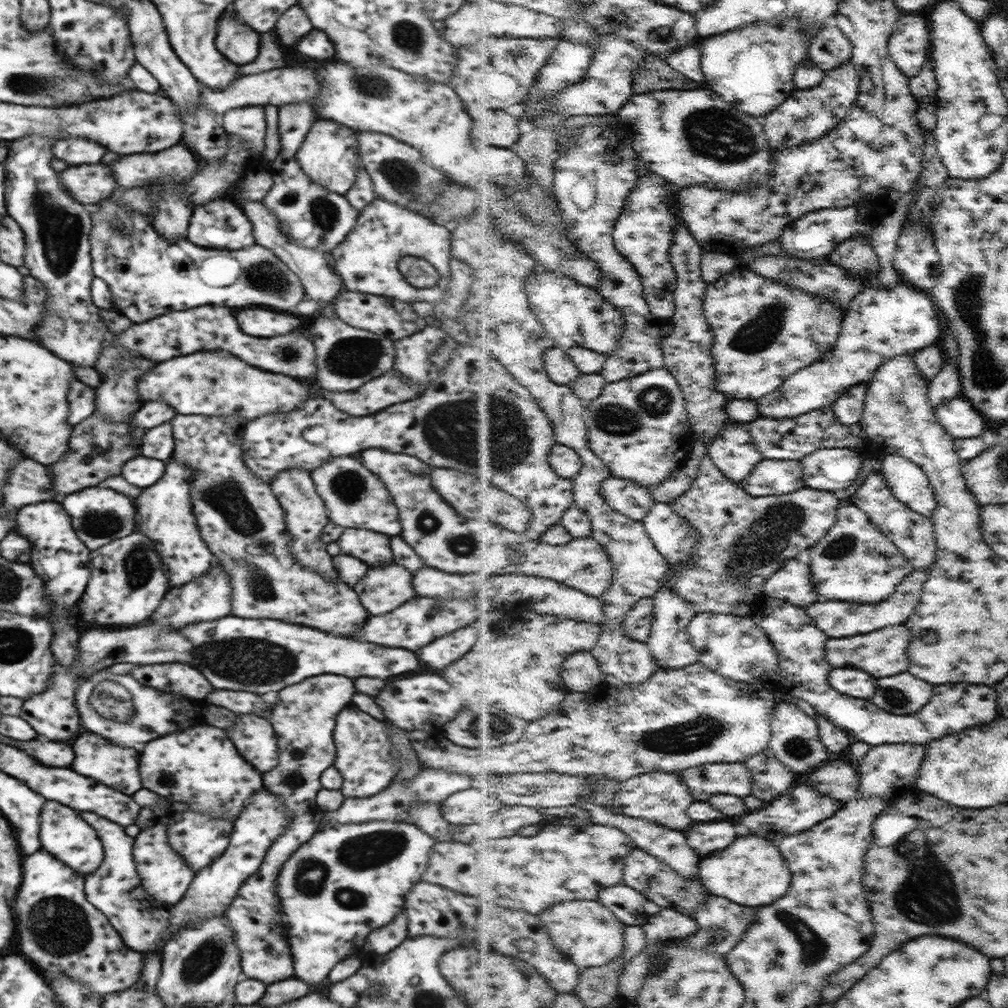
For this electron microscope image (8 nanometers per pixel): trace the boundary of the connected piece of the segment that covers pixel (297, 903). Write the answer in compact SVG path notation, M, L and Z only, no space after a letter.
M373 820L360 824L337 824L328 825L322 827L320 832L316 831L316 834L312 836L310 842L304 843L304 846L300 846L297 852L290 855L290 858L286 860L280 869L278 878L275 880L276 892L280 896L279 904L279 926L281 926L283 936L285 936L287 943L290 947L290 954L294 958L294 968L296 968L296 978L308 982L308 984L320 984L328 978L328 972L334 968L335 964L343 961L346 957L356 954L356 950L362 947L362 944L366 946L368 941L366 936L380 928L386 926L398 912L404 910L405 896L410 892L412 885L415 882L422 880L423 872L426 870L427 864L429 863L429 853L432 851L434 844L437 841L432 838L432 835L422 832L417 826L412 823L403 823L402 821L381 821Z

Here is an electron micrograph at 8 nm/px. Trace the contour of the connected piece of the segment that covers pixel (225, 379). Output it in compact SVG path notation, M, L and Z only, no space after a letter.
M196 352L186 356L177 356L172 360L154 364L150 371L140 377L137 384L139 398L144 400L164 400L175 408L178 415L204 415L204 416L243 416L248 421L274 414L275 412L292 412L300 408L306 400L310 400L310 386L312 383L294 380L290 376L284 376L274 372L262 371L238 360L236 356L230 356L228 352Z

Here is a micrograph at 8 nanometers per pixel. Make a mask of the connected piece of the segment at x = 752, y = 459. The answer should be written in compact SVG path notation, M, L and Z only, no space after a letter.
M730 421L709 446L714 462L738 483L745 482L765 459L747 426Z

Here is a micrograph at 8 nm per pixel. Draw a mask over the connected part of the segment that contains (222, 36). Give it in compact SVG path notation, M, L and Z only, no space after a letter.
M231 5L220 16L215 45L230 61L240 65L254 62L260 50L260 33L238 20Z

